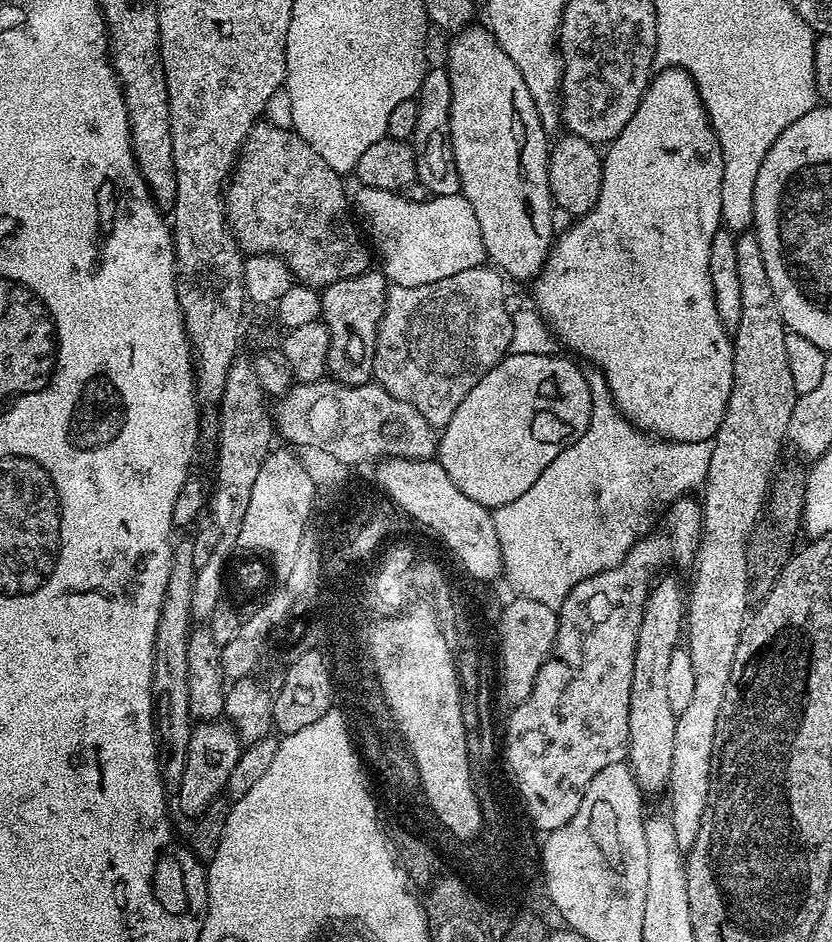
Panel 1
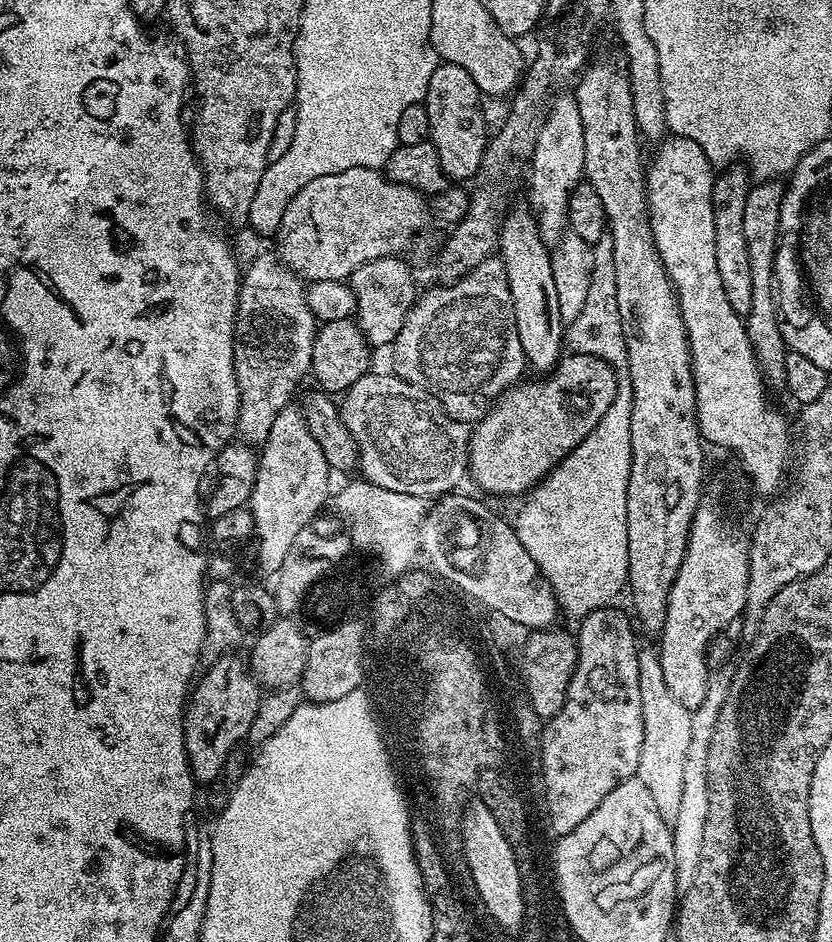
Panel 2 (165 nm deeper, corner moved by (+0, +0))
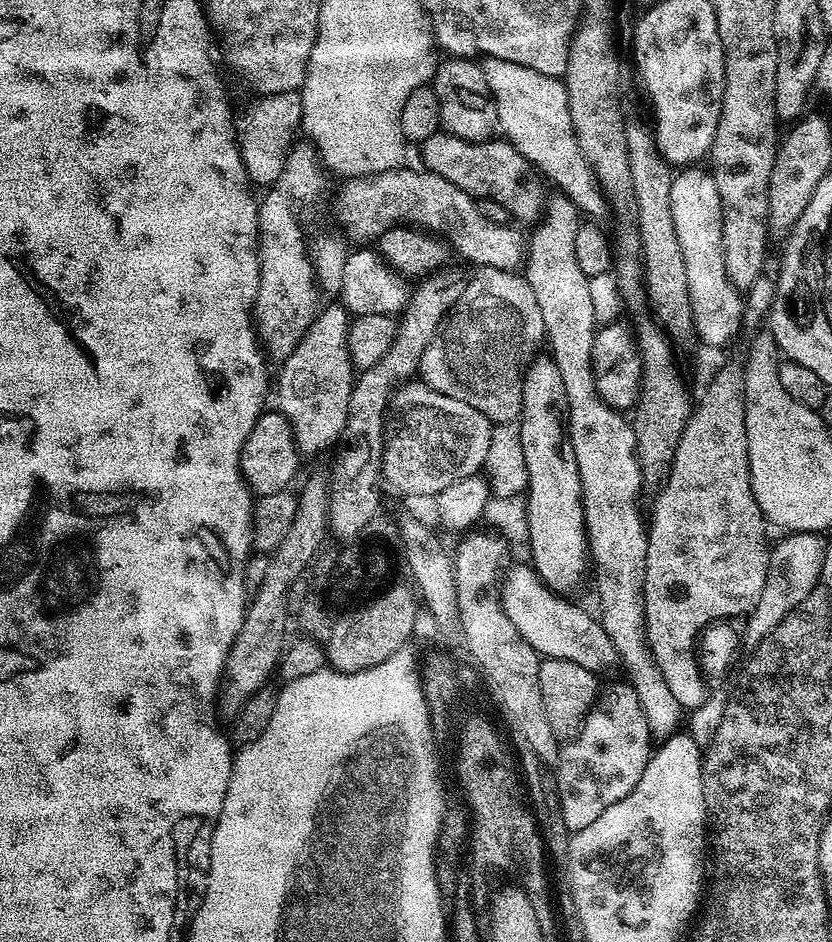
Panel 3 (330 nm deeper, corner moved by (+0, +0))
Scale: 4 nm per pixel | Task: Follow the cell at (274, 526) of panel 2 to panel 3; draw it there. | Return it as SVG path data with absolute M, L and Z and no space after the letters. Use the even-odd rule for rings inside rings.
M336 302L329 304L322 314L318 314L310 330L306 330L296 349L282 362L280 396L284 399L284 417L296 433L297 445L305 446L312 440L316 452L324 452L328 447L331 449L344 434L354 383L348 349L349 323L350 313L343 306ZM308 400L312 400L312 408L304 408Z

